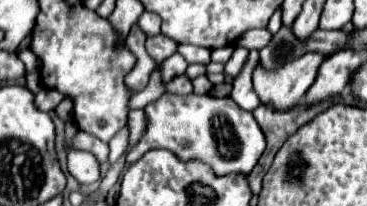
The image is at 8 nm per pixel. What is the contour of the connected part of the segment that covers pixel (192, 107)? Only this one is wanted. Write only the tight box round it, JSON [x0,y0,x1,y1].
[128,92,266,176]

